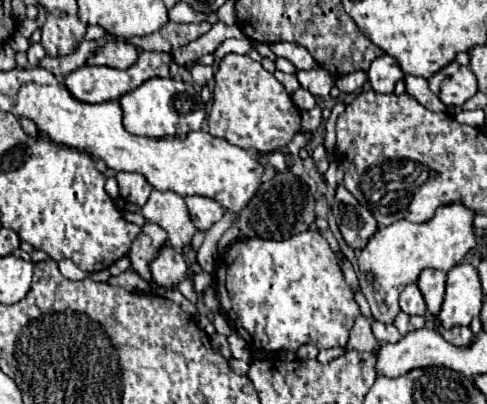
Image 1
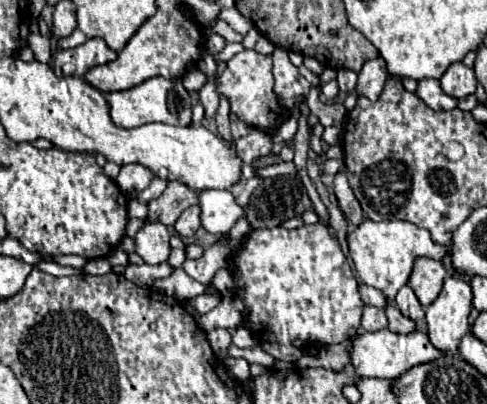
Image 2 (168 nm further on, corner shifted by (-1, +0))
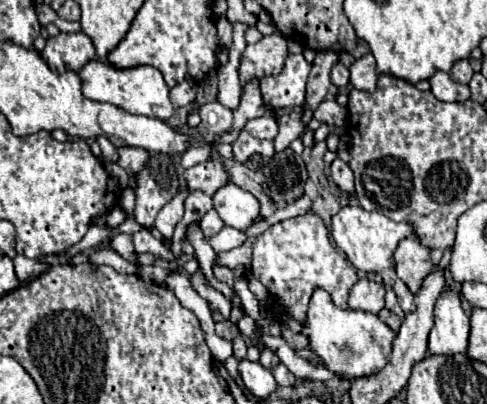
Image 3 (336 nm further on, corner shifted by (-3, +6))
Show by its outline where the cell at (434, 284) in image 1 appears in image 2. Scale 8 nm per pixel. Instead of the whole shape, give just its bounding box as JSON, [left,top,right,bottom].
[408,258,446,308]

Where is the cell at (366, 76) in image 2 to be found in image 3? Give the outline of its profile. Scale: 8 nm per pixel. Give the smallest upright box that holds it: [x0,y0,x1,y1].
[350,54,378,92]

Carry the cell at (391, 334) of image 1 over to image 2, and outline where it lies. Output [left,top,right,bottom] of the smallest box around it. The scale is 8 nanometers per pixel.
[360,306,388,332]

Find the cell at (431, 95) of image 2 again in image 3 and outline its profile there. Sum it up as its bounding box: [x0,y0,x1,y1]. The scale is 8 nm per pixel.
[430,72,470,102]

